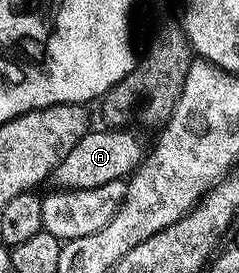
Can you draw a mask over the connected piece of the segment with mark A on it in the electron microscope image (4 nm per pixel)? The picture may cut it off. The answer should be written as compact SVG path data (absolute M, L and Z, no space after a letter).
M102 127L96 131L89 131L61 159L61 163L55 168L53 174L54 184L66 189L92 189L101 187L105 183L123 181L130 178L131 174L142 165L145 158L145 149L139 142L139 137L135 133L130 133L127 127Z

